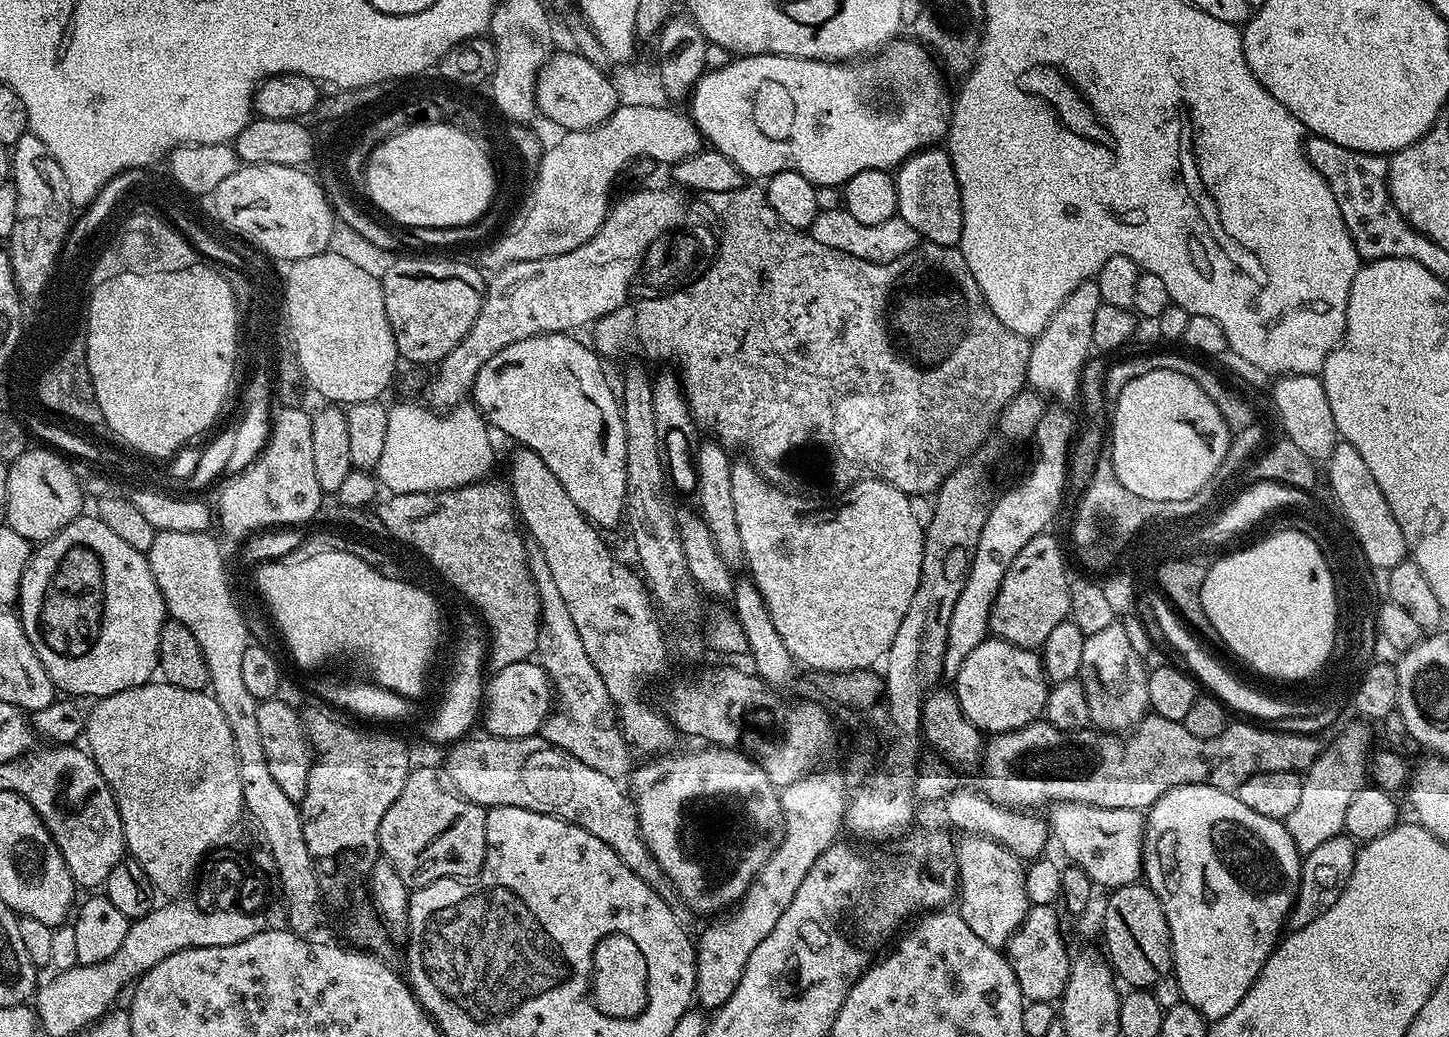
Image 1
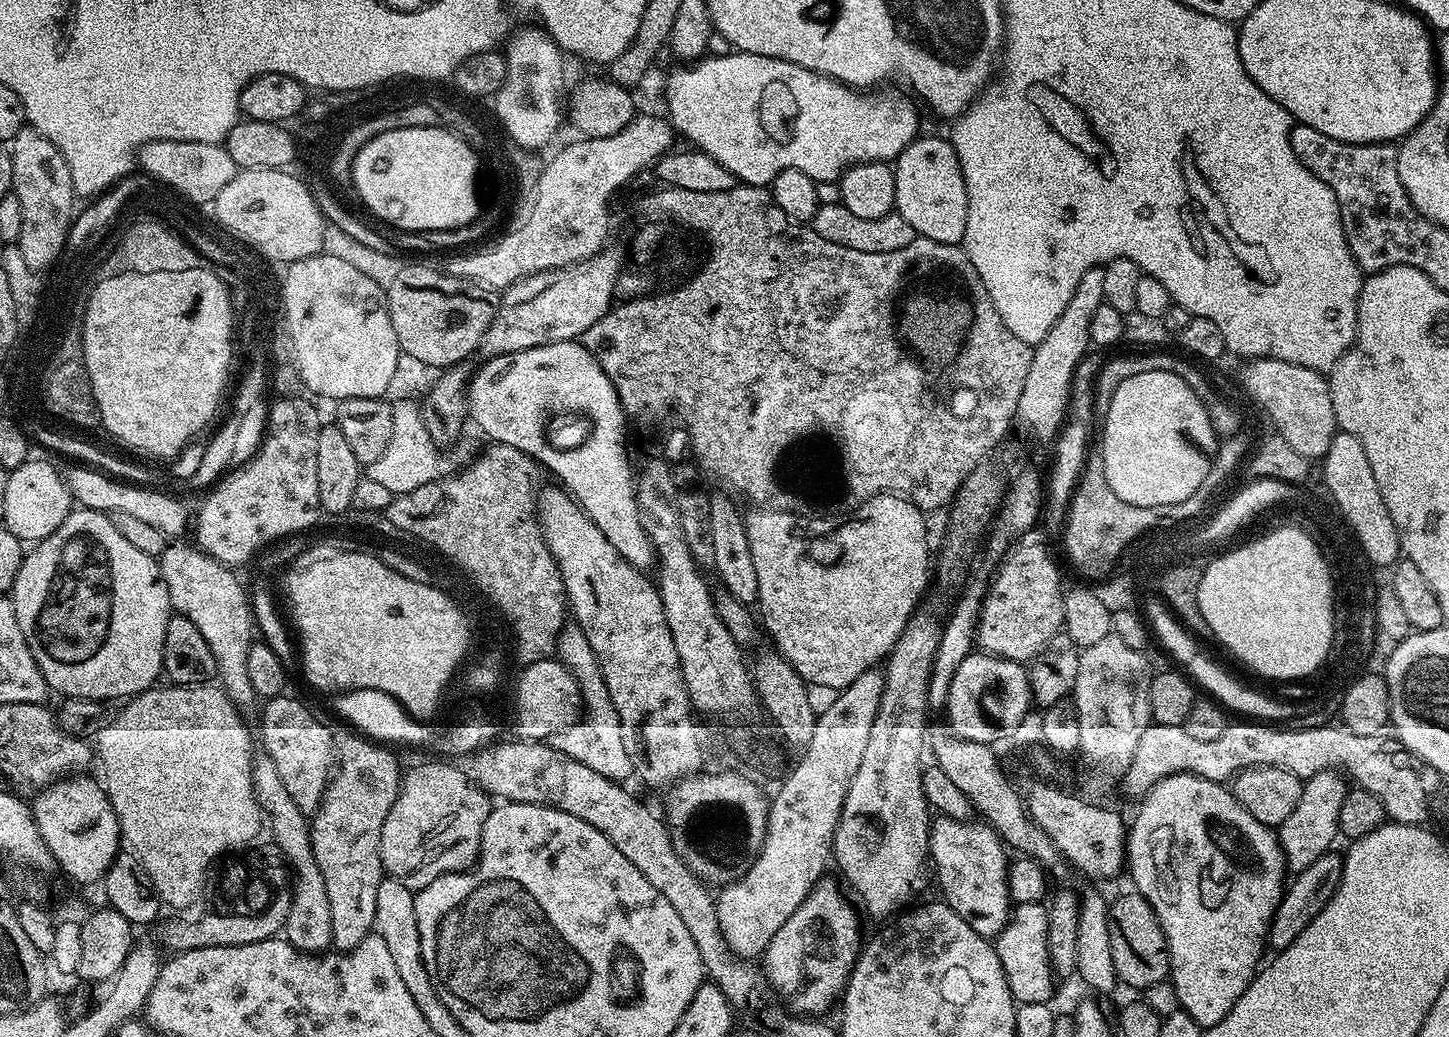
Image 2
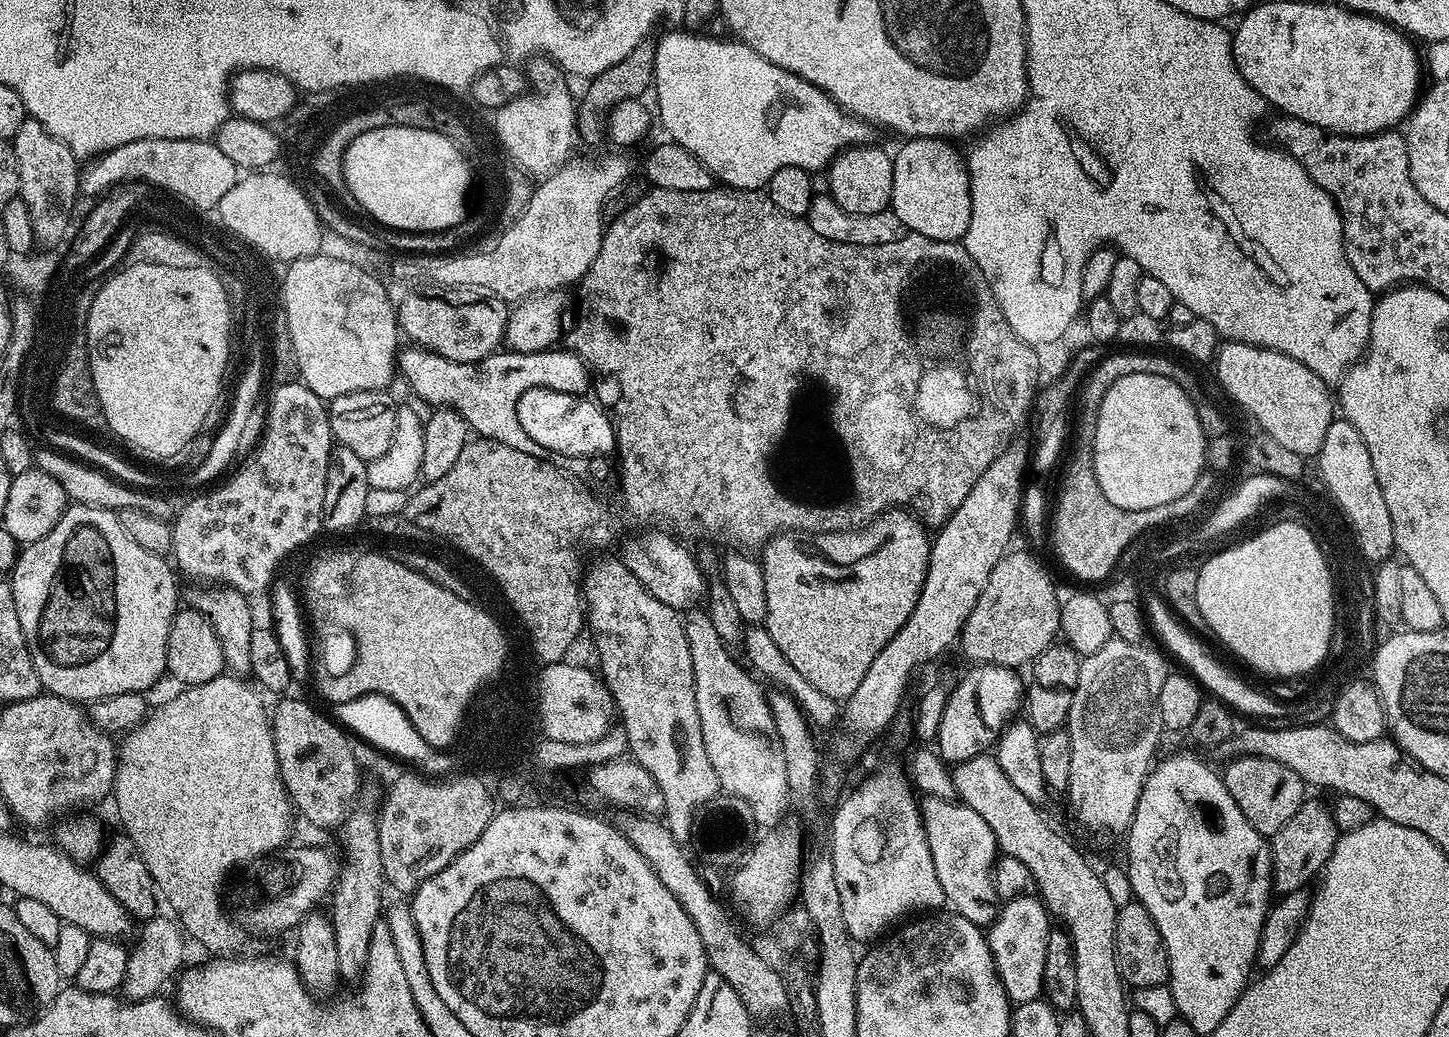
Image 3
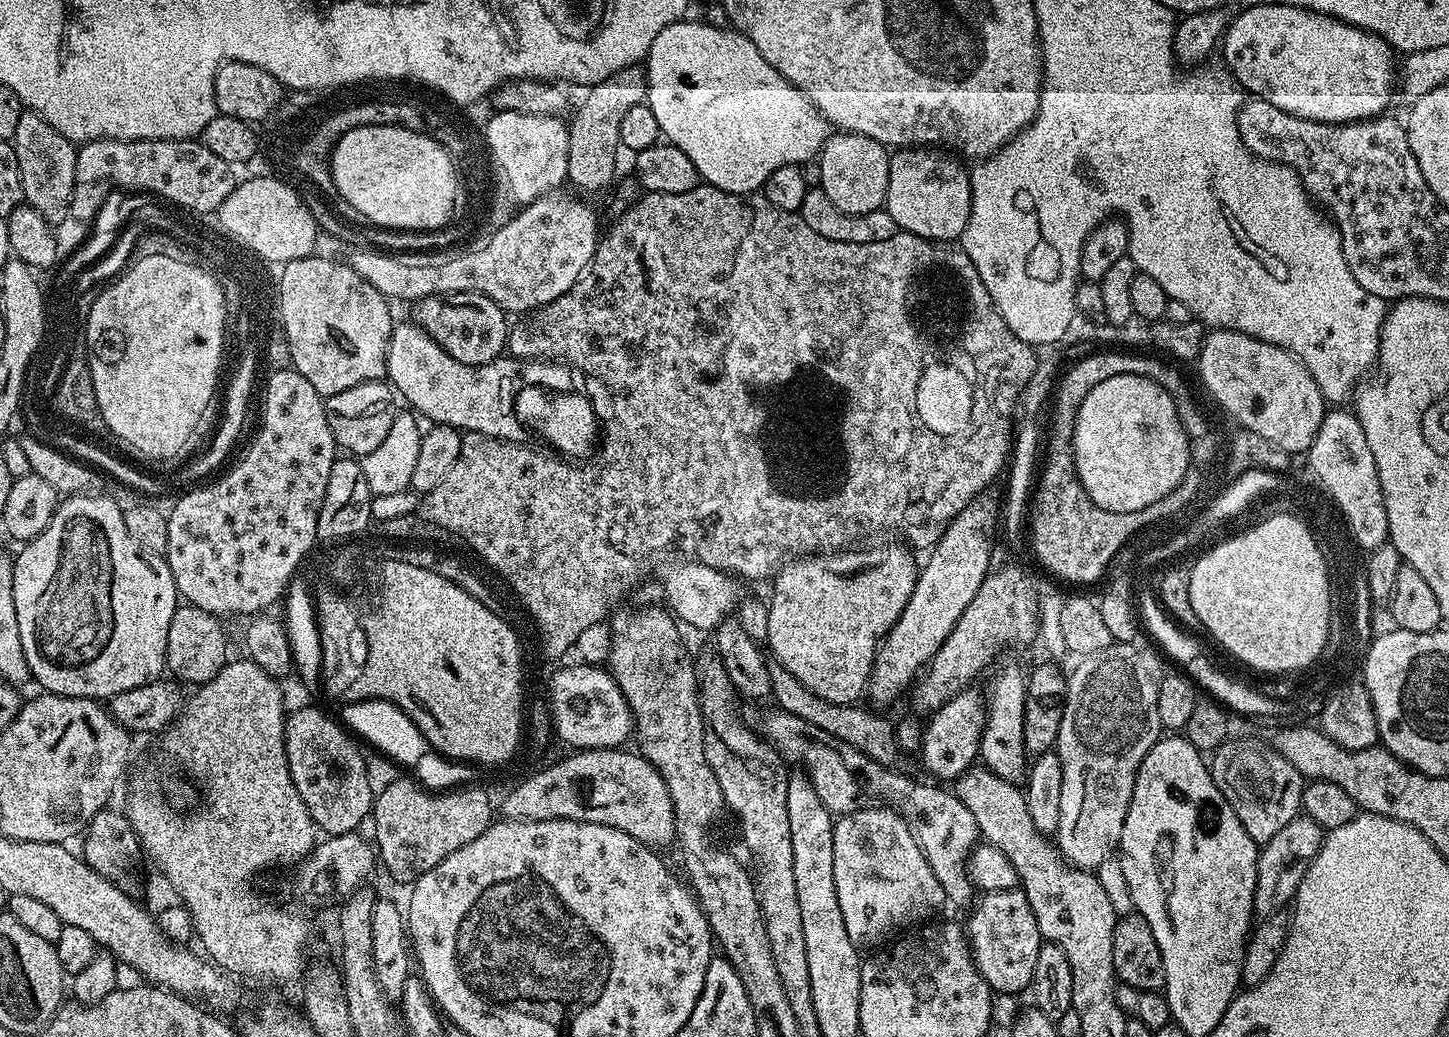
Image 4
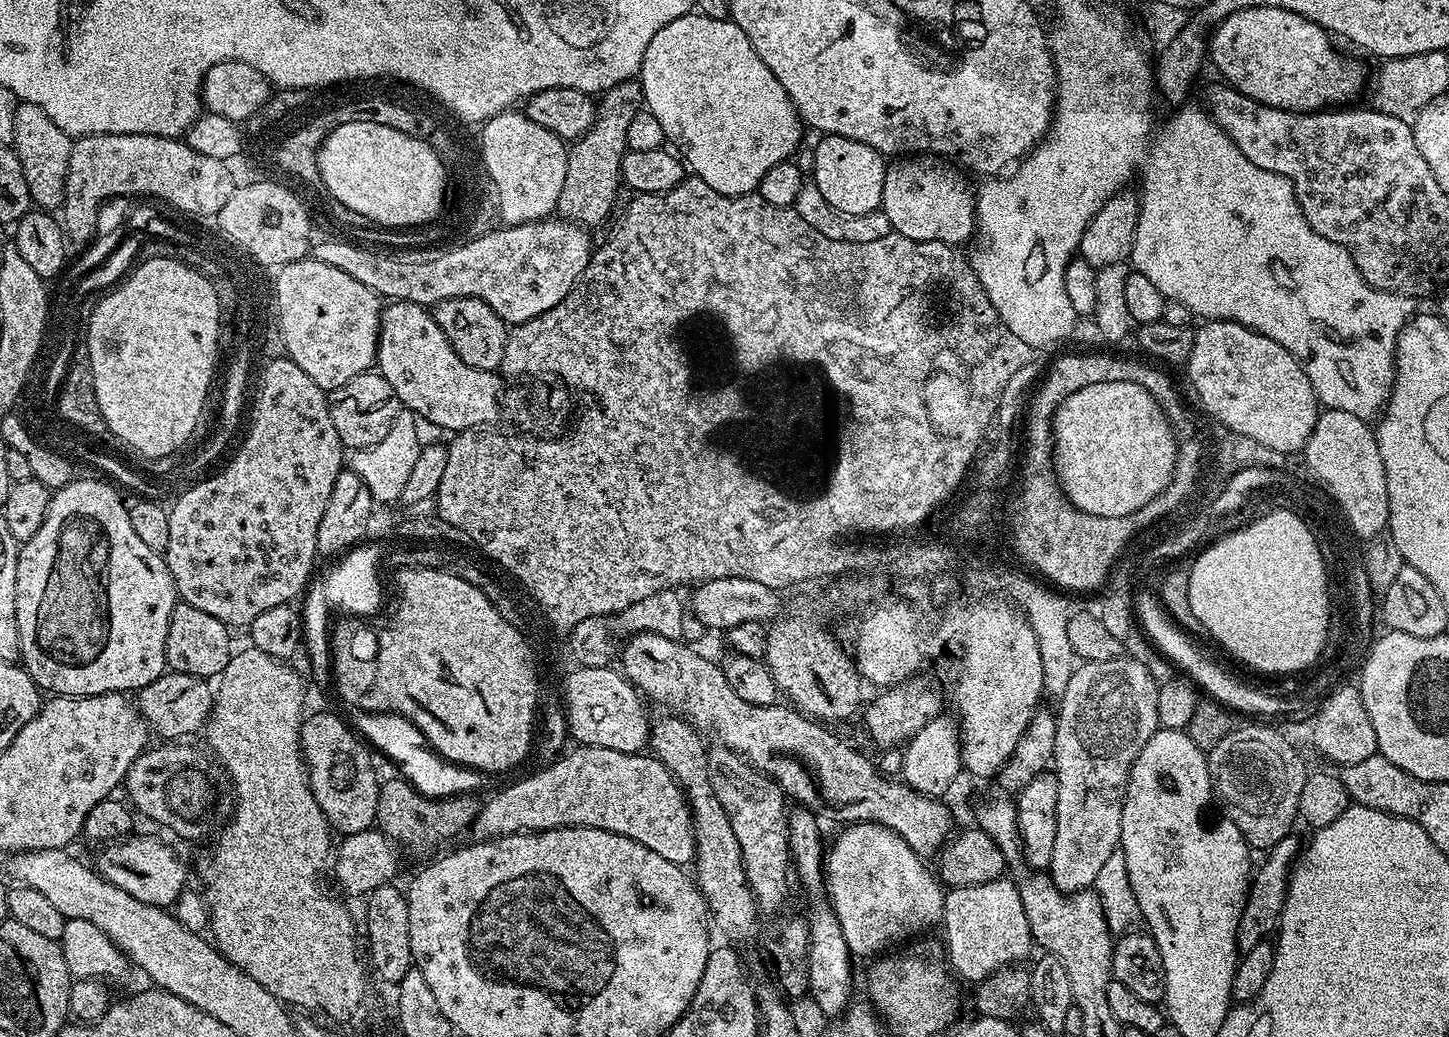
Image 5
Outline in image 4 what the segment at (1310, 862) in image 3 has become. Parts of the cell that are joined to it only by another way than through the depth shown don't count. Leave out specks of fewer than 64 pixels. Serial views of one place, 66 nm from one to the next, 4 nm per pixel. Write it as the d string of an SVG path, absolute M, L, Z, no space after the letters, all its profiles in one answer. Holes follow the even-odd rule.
M1308 815L1295 816L1274 838L1270 838L1260 848L1260 873L1256 879L1256 910L1255 915L1260 918L1279 916L1295 901L1296 891L1306 878L1306 870L1310 870L1310 862L1324 845L1325 829Z

